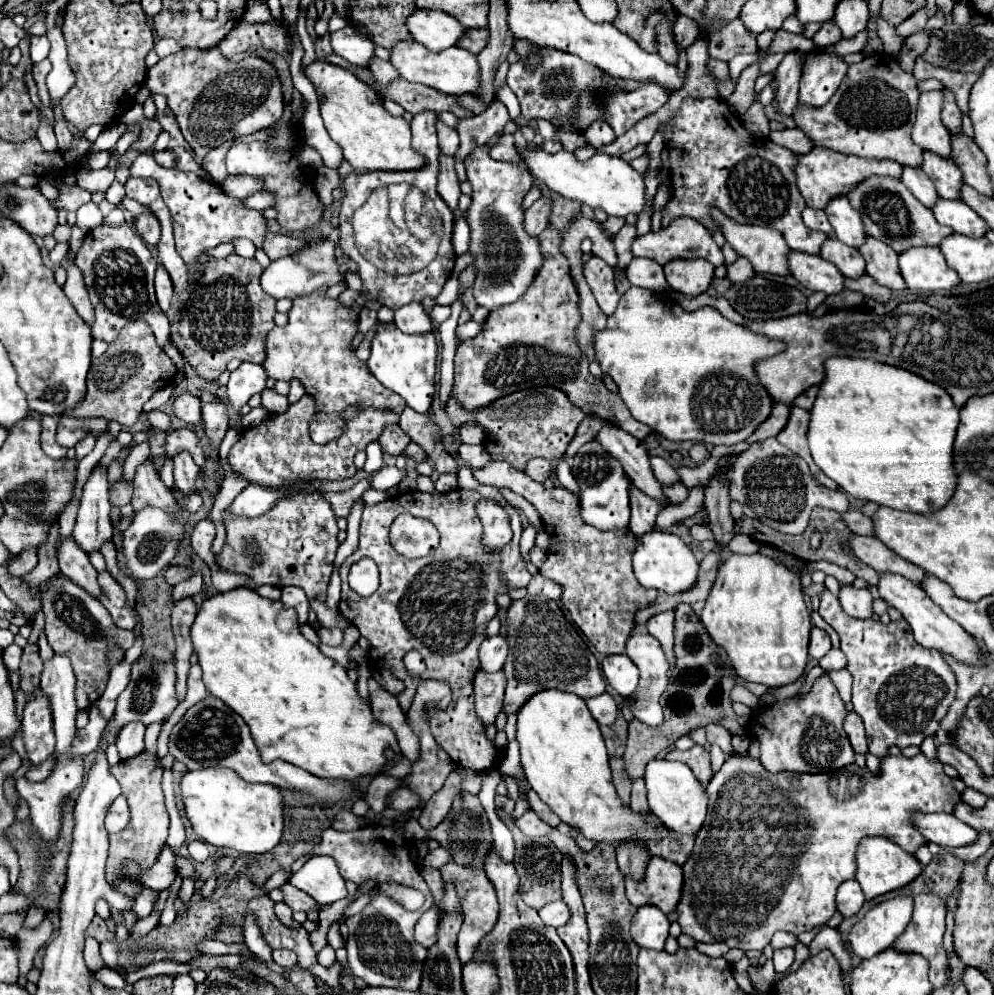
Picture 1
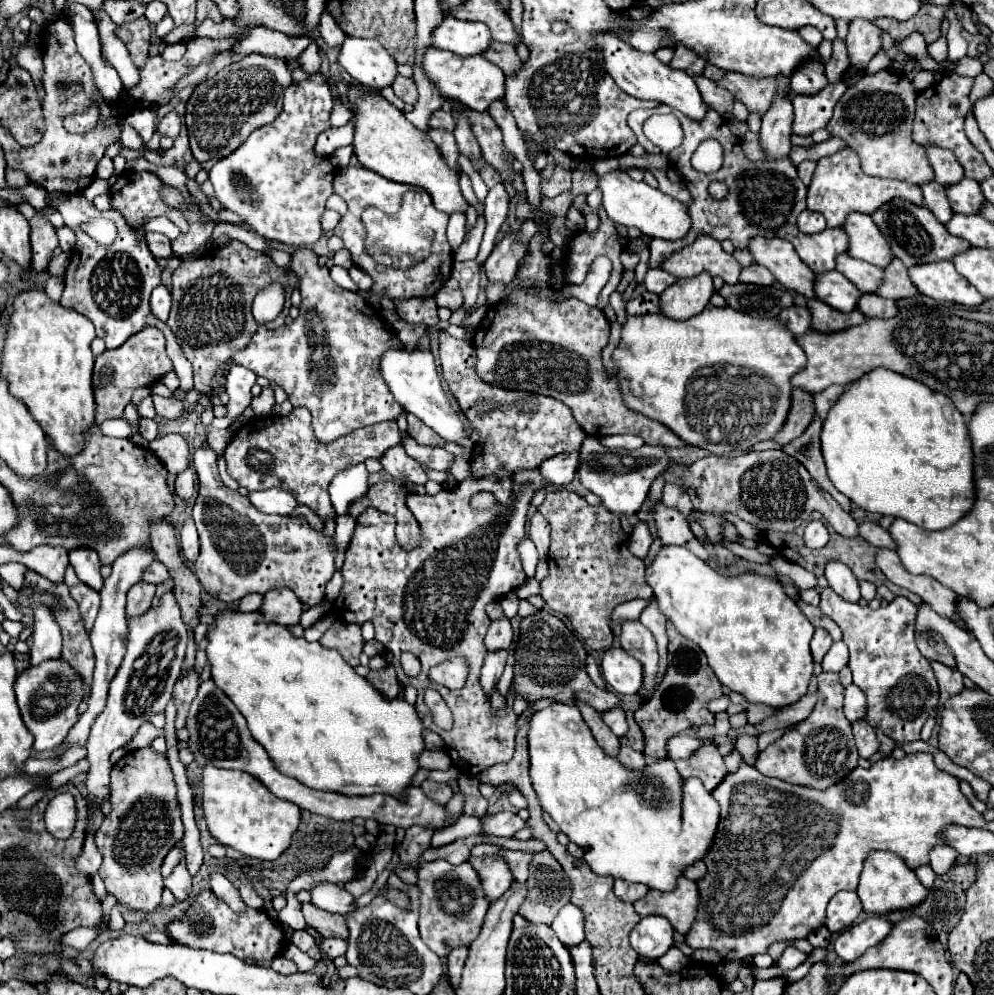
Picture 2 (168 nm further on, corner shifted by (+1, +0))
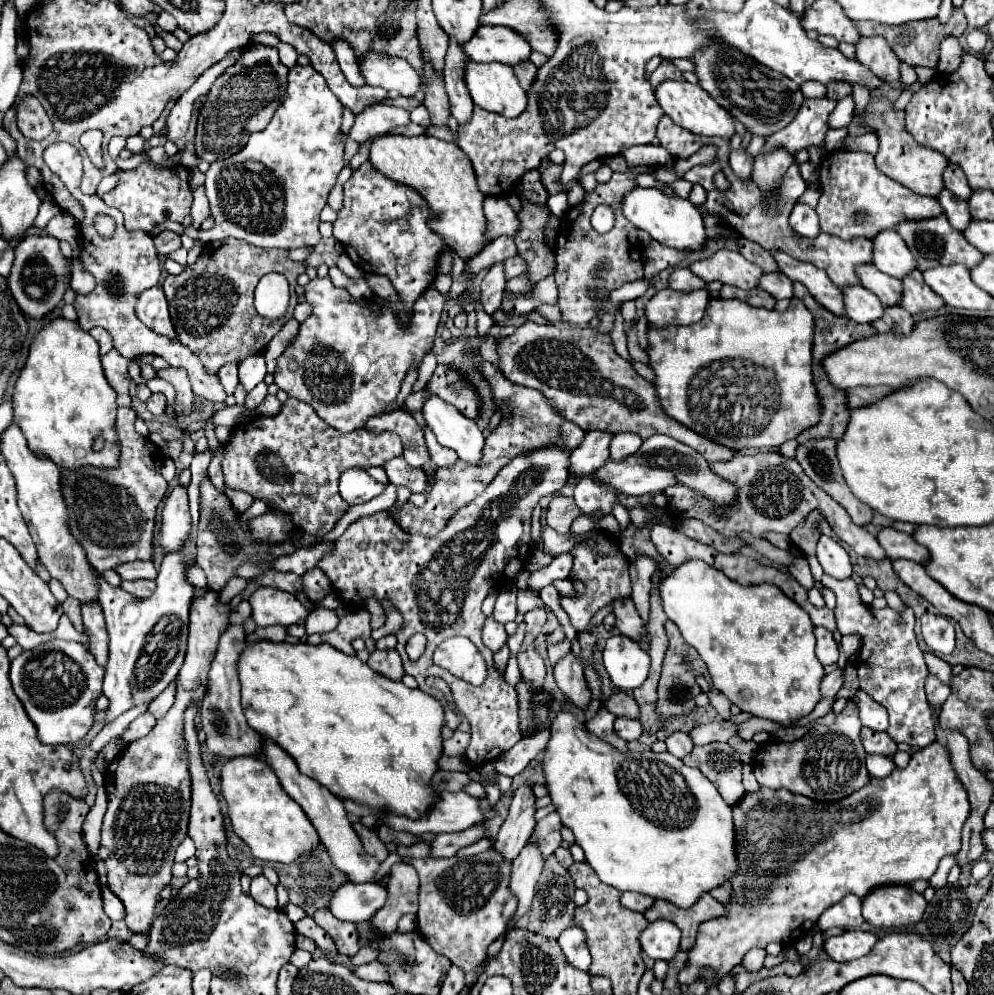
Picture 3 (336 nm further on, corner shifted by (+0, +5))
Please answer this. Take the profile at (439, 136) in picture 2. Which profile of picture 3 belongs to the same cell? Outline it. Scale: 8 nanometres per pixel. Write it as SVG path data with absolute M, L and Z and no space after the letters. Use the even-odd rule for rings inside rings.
M423 58L423 82L427 84L423 104L431 114L433 126L445 126L445 120L451 114L449 112L449 100L445 94L443 78L433 70L433 66L429 66L427 58Z

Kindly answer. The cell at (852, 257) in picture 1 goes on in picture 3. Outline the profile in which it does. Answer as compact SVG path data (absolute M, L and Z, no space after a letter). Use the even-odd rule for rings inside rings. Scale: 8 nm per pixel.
M873 264L859 266L857 274L861 284L871 290L883 302L883 306L901 306L901 280L879 272Z

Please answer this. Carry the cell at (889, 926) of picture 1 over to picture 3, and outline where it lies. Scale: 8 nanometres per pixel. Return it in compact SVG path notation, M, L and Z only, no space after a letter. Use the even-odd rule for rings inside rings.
M849 930L839 936L831 936L823 942L823 950L835 962L851 962L865 956L877 942L875 932Z

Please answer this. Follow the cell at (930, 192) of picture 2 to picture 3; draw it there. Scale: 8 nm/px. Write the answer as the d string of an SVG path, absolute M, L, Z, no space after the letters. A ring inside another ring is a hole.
M943 190L937 200L941 202L941 206L943 206L943 210L945 210L945 216L947 216L947 220L951 222L951 226L953 226L955 230L963 232L965 226L969 226L969 222L973 220L971 214L969 214L967 202L959 200L959 198L957 198L953 192L949 192L949 190Z

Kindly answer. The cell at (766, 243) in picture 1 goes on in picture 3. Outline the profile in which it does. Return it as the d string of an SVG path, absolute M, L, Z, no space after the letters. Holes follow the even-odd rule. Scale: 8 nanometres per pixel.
M771 252L781 268L781 272L785 276L789 276L791 280L797 280L801 284L807 286L807 290L811 292L811 296L829 312L837 314L837 316L845 316L845 304L841 298L841 288L835 286L833 282L829 282L829 276L825 274L825 270L819 270L817 266L809 264L809 262L799 262L795 258L791 258L789 254Z

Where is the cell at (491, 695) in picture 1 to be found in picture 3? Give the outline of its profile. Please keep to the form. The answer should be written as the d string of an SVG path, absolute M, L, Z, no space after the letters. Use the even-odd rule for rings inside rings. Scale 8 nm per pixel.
M489 616L489 618L485 620L485 626L483 626L483 644L485 644L491 652L497 652L505 642L507 642L507 634L505 634L503 624L499 624L497 620L493 620L493 618Z

